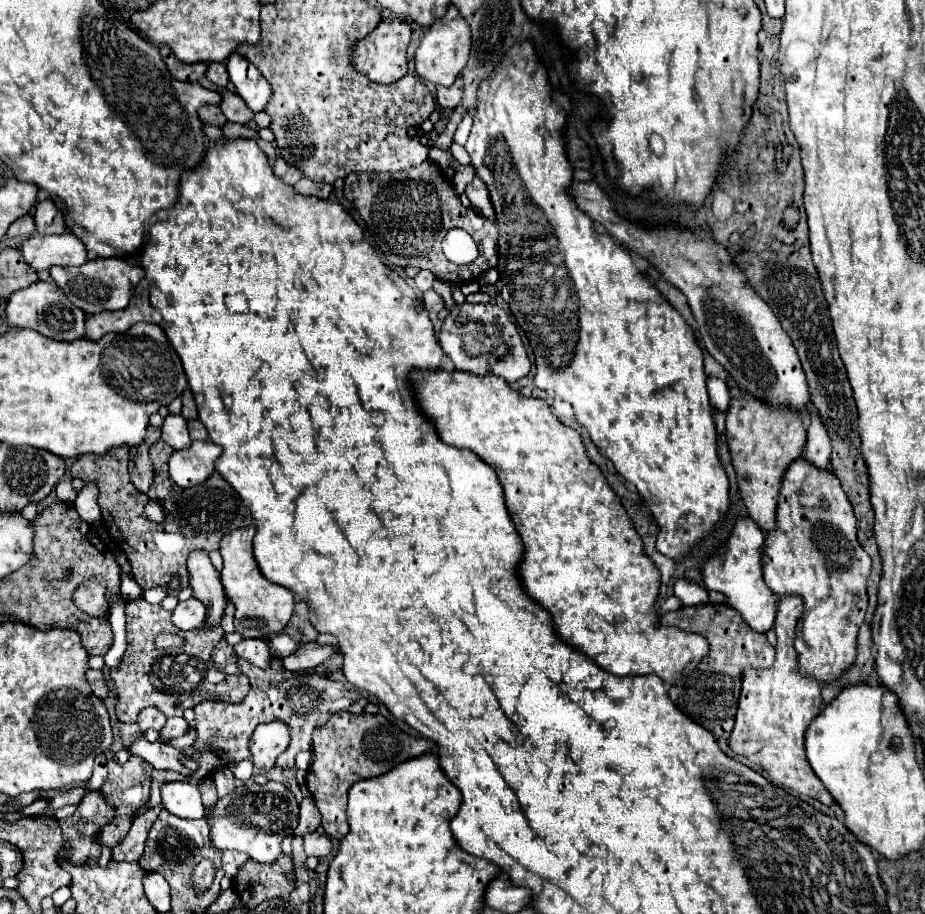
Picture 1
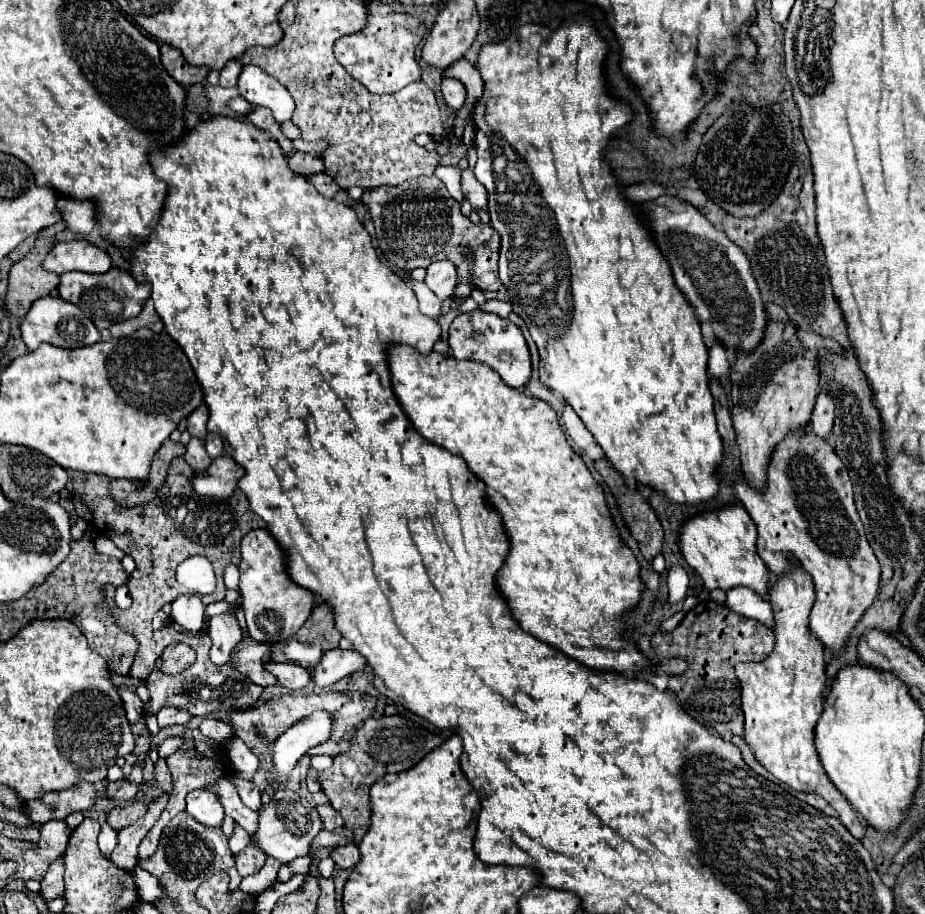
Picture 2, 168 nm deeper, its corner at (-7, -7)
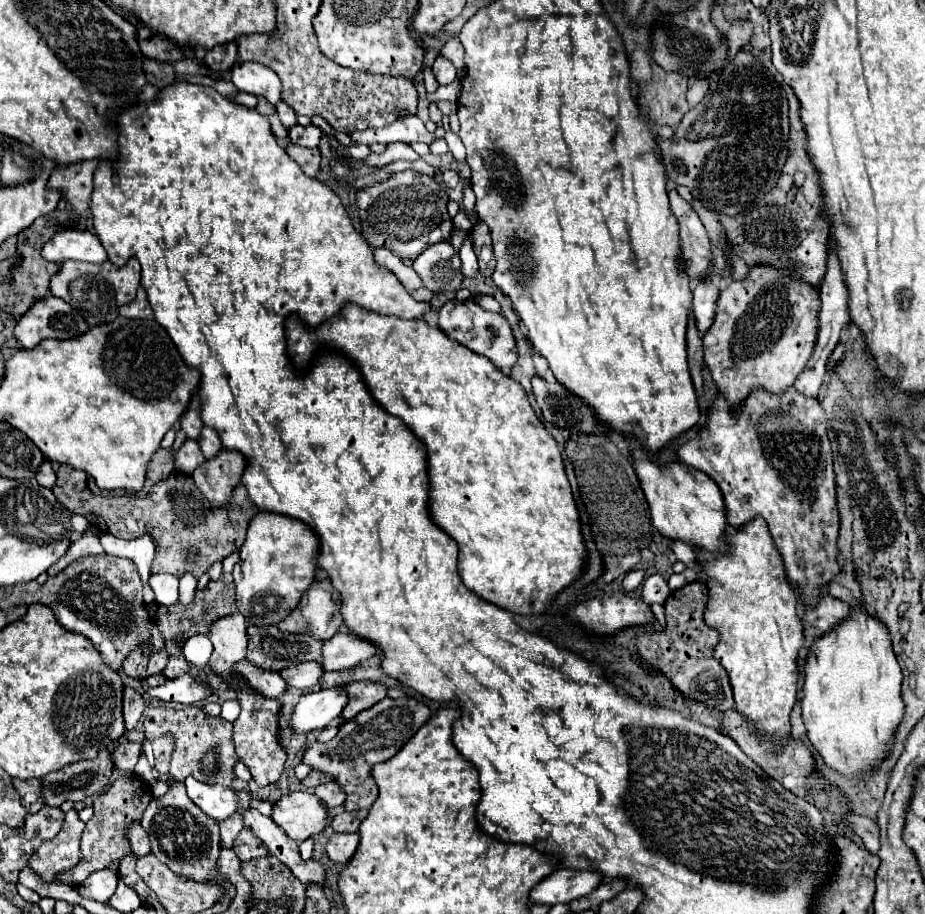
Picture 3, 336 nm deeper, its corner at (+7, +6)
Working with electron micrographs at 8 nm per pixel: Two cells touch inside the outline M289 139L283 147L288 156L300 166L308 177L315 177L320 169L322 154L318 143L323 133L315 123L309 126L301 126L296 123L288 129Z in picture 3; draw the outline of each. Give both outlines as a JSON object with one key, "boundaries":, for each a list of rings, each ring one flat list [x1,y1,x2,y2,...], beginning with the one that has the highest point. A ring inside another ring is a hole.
{"boundaries":[[[296,123,288,129,289,141,305,148,316,148,322,138,323,133,315,123,309,126,301,126]],[[287,140,283,144,288,156,300,166,308,177,315,177,320,169,322,154,320,148,305,148]]]}

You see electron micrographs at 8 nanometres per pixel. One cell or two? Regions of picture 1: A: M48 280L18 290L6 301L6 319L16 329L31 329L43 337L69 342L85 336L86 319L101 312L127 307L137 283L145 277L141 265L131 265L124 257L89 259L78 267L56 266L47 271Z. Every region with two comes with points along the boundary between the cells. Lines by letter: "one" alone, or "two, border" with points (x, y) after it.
A: two, border (48, 279), (67, 298), (87, 317)

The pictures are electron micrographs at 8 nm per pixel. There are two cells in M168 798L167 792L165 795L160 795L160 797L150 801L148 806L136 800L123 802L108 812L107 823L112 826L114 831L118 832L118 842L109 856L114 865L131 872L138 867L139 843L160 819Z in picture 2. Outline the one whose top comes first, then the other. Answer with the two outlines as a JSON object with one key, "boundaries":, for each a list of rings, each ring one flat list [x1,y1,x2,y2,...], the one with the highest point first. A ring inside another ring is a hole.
{"boundaries":[[[167,792,165,795,160,795,160,797,150,801,146,814,143,817,118,832,118,842,109,856,110,861,114,862,114,865,131,872,138,867,137,854,139,843,142,842,148,831,160,819,162,811,165,810,167,805,168,798,169,794]],[[133,800,131,802,123,802,117,804,107,814,107,823,112,826,116,832,120,832,124,827,132,825,137,822,143,815,146,814,147,805,143,802]]]}

